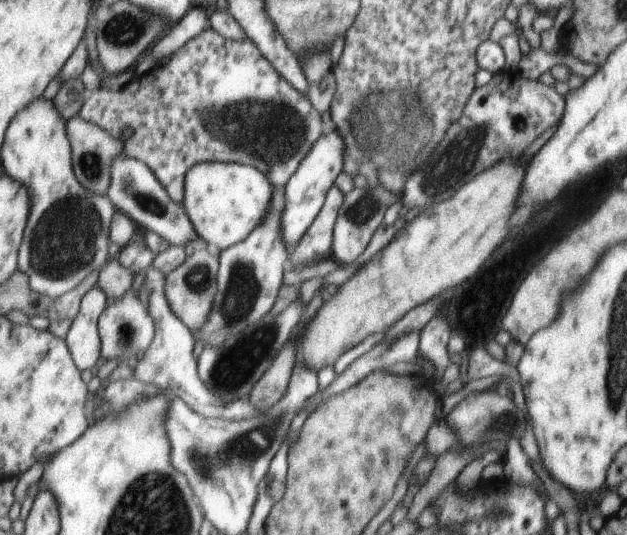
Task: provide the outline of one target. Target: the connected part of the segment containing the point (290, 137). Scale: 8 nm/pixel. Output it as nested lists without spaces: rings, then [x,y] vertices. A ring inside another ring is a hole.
[[[209,28],[205,33],[190,40],[185,46],[182,46],[169,57],[168,63],[159,67],[156,66],[141,77],[133,78],[122,89],[113,92],[99,88],[99,90],[88,94],[88,98],[80,110],[79,116],[87,122],[102,126],[109,134],[114,135],[116,139],[123,142],[125,144],[124,154],[147,163],[147,166],[150,166],[151,170],[154,170],[163,186],[166,186],[171,198],[176,203],[183,203],[183,206],[185,202],[186,174],[189,173],[189,170],[193,166],[201,165],[204,162],[223,161],[251,165],[257,168],[257,170],[263,171],[263,174],[266,174],[267,178],[271,179],[275,189],[285,188],[289,179],[294,176],[299,166],[301,166],[301,162],[305,160],[306,154],[310,153],[314,144],[323,136],[323,118],[321,118],[321,113],[314,107],[309,98],[298,90],[295,90],[295,87],[290,82],[287,82],[287,79],[284,79],[278,70],[275,70],[270,60],[251,39],[245,39],[244,41],[226,39],[215,29]],[[127,127],[131,127],[134,133],[127,141],[123,141],[122,130]]]

